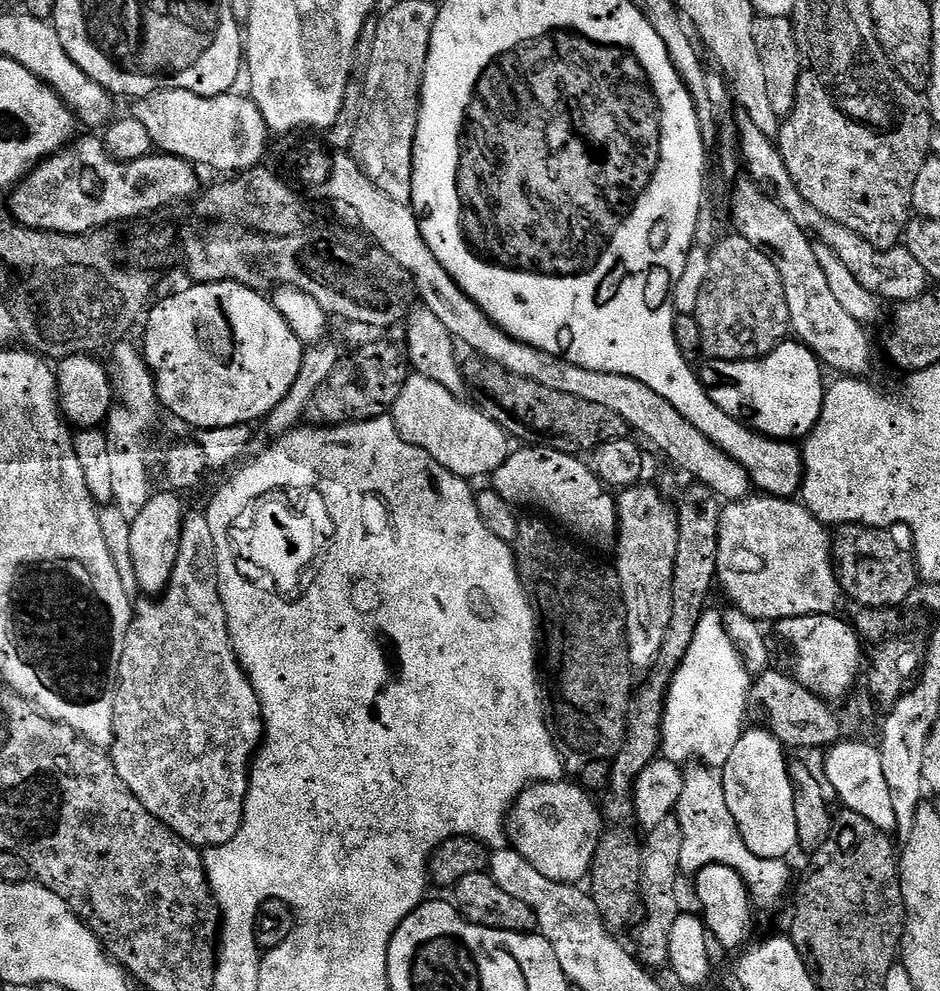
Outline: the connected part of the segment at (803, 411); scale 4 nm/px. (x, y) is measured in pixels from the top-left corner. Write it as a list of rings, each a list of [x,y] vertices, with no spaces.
[[[799,341],[780,344],[758,360],[712,360],[698,373],[715,406],[764,436],[805,439],[821,416],[824,370],[816,355]]]

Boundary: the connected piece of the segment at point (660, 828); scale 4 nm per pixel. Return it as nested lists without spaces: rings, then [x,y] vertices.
[[[675,815],[667,816],[658,826],[647,833],[643,841],[644,861],[642,862],[642,878],[640,879],[640,899],[642,901],[642,923],[640,928],[640,952],[638,956],[649,969],[667,969],[670,954],[670,930],[674,930],[674,922],[682,915],[680,908],[680,879],[682,873],[682,826]]]

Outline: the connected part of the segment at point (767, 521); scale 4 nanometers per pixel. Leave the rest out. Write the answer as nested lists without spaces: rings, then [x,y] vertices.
[[[752,494],[743,500],[733,500],[723,505],[720,513],[720,533],[718,534],[718,566],[716,567],[716,579],[718,588],[728,595],[728,604],[737,608],[739,612],[745,612],[751,620],[765,622],[773,620],[779,622],[791,616],[813,616],[814,614],[835,613],[836,603],[842,600],[840,583],[836,580],[836,568],[832,565],[832,536],[829,529],[820,523],[820,519],[813,512],[808,511],[803,503],[795,499],[780,499],[776,496],[765,494]]]

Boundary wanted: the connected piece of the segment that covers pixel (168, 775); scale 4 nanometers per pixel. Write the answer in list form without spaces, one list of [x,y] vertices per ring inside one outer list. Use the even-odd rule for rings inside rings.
[[[189,511],[184,518],[180,553],[172,571],[168,588],[159,599],[144,598],[134,608],[128,633],[120,647],[120,660],[116,663],[116,690],[114,693],[114,734],[110,755],[112,764],[118,770],[118,778],[126,782],[135,796],[146,806],[150,814],[154,814],[173,832],[187,840],[189,844],[203,850],[219,844],[228,844],[244,821],[244,803],[248,793],[248,777],[254,764],[254,757],[264,739],[264,715],[258,702],[258,694],[248,680],[243,666],[238,662],[236,651],[232,648],[230,630],[226,622],[226,610],[222,606],[220,587],[216,581],[216,543],[212,533],[212,521],[203,511]]]

